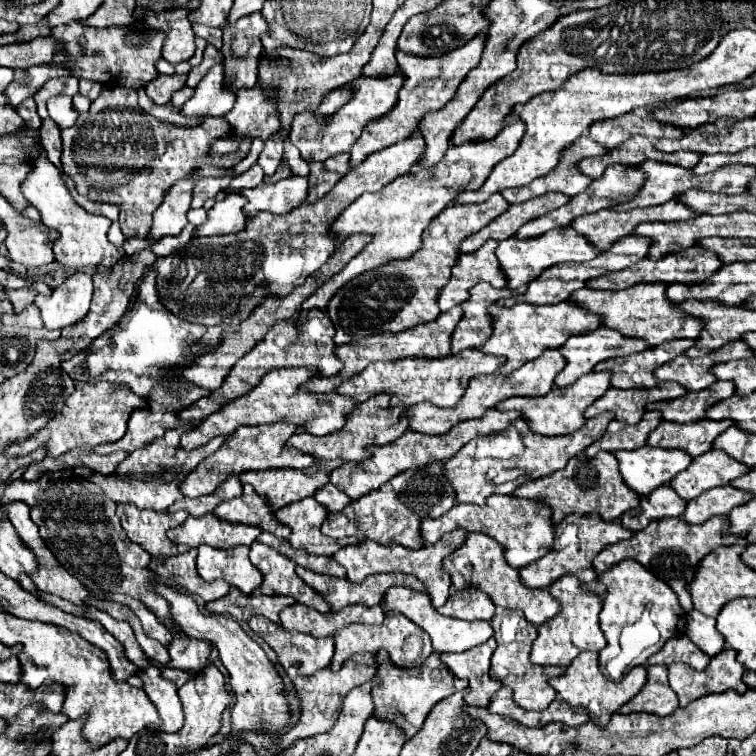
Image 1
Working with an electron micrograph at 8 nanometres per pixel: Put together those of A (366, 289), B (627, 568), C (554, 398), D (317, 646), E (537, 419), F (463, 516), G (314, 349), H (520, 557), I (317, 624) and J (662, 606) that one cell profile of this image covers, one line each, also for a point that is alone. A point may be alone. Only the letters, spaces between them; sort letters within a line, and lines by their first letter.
A
B J
C E
D
F H
G
I

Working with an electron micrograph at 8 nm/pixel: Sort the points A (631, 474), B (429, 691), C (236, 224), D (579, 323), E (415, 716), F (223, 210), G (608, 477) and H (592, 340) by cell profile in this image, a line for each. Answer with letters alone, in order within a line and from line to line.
A
B E
C F
D
G
H

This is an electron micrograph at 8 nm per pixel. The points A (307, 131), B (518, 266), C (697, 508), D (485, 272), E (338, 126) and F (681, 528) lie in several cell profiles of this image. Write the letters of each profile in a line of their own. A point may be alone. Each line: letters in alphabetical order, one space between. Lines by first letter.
A E
B
C
D
F

